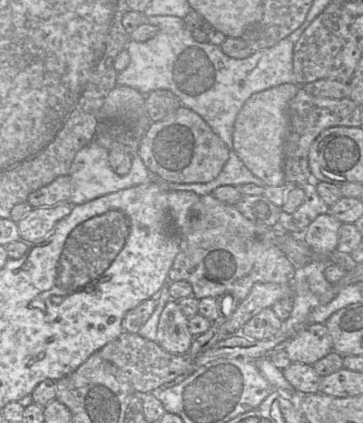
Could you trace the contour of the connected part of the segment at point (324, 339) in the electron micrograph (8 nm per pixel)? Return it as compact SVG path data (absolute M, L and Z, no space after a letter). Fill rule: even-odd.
M324 323L311 324L286 347L292 363L313 365L333 351L333 343Z

